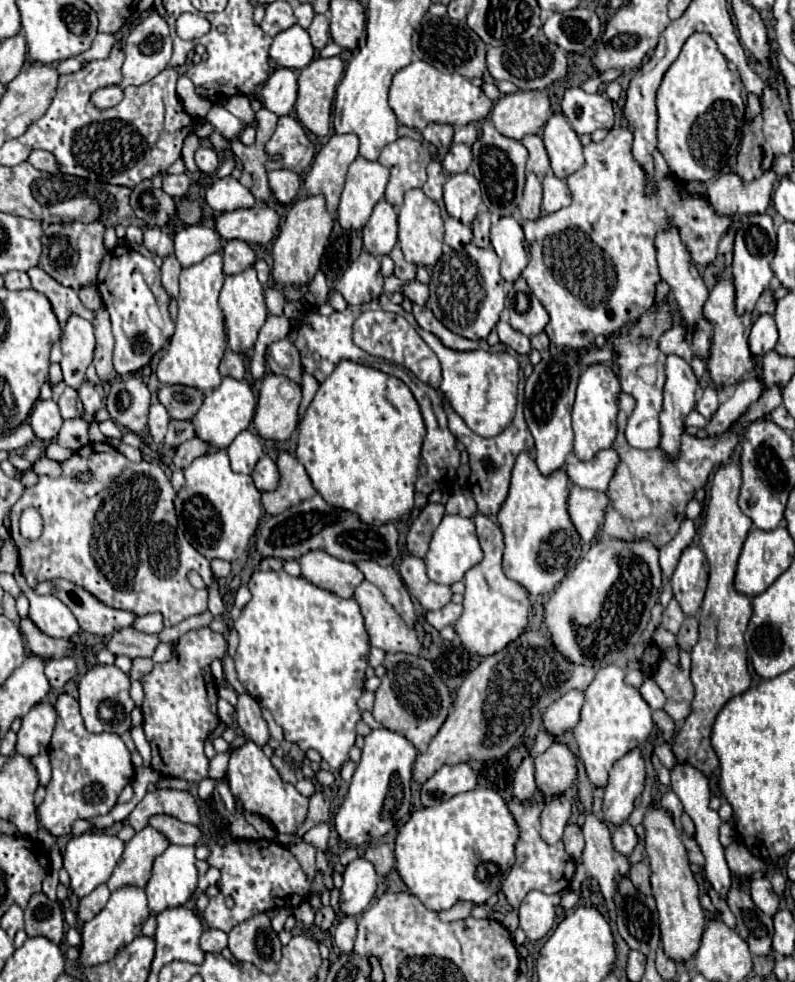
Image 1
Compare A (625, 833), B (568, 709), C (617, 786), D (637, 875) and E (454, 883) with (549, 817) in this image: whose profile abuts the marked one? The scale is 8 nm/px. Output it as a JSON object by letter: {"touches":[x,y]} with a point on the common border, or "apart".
{"A":"apart","B":"apart","C":"apart","D":"apart","E":"apart"}

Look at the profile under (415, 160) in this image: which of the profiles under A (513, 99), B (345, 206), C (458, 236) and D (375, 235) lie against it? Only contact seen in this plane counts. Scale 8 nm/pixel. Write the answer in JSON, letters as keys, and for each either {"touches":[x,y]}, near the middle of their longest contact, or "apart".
{"A":"apart","B":{"touches":[388,177]},"C":"apart","D":{"touches":[390,203]}}

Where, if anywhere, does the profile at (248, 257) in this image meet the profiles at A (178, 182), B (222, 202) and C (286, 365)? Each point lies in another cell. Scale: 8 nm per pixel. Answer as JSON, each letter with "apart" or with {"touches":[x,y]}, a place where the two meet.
{"A":"apart","B":"apart","C":"apart"}

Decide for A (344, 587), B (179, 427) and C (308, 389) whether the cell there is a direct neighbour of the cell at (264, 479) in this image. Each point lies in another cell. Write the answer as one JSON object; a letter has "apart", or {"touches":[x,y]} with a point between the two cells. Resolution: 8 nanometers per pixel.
{"A":"apart","B":"apart","C":"apart"}

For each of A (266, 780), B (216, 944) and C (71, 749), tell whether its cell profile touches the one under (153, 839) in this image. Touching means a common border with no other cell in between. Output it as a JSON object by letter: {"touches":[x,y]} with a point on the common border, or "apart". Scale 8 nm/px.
{"A":"apart","B":"apart","C":"apart"}

